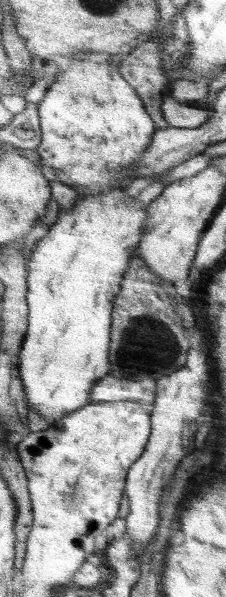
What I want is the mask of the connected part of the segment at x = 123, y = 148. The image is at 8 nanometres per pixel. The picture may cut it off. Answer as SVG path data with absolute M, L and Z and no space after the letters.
M74 60L69 66L68 70L62 70L58 74L56 82L54 82L51 88L48 90L46 99L40 103L41 124L43 127L42 142L37 147L40 152L41 158L45 165L49 165L52 169L55 169L56 175L58 175L58 182L65 184L66 186L74 187L92 187L92 185L98 185L101 191L108 191L110 185L114 183L122 183L122 181L133 182L137 175L137 161L141 161L141 157L149 150L149 147L153 145L154 134L158 132L157 123L153 116L148 111L145 100L138 93L136 87L132 87L130 82L120 72L121 66L110 65L108 62L98 62L88 60L77 61Z

